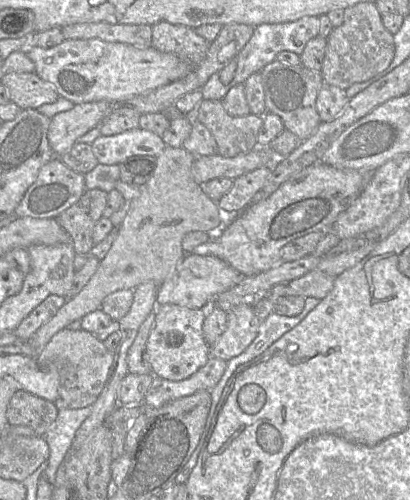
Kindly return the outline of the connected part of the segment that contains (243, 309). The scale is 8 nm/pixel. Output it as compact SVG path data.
M242 303L226 308L226 329L210 346L211 357L229 361L246 350L258 334L258 321L253 306Z

